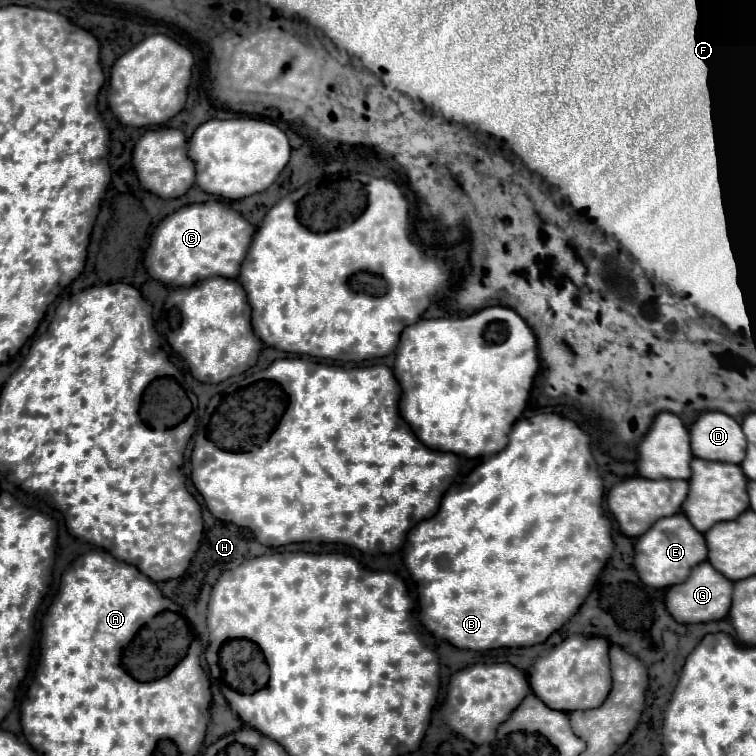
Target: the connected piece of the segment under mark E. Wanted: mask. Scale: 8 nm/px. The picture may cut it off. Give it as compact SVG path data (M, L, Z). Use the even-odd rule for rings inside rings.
M683 514L667 516L657 520L643 536L635 542L633 568L639 580L649 588L669 588L683 582L695 564L701 564L707 558L707 546L701 532L697 532Z

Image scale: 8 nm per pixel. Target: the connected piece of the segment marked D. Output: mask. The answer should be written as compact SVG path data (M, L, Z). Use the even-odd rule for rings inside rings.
M703 412L691 426L691 452L695 458L741 464L745 436L741 426L723 412Z

